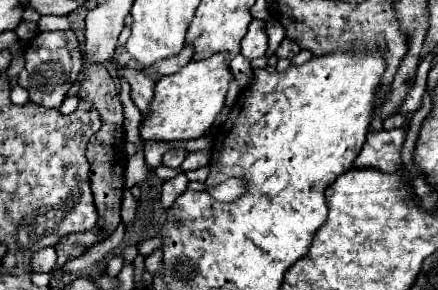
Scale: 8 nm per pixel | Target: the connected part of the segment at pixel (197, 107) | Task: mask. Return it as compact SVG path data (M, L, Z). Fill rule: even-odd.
M216 53L202 61L190 61L186 67L182 67L182 71L156 81L154 99L152 99L152 115L148 115L148 119L142 117L142 123L140 123L142 139L144 141L188 141L188 139L202 137L208 131L208 127L214 123L220 109L224 107L226 91L230 85L230 69L226 67L224 61L226 61L226 55Z

